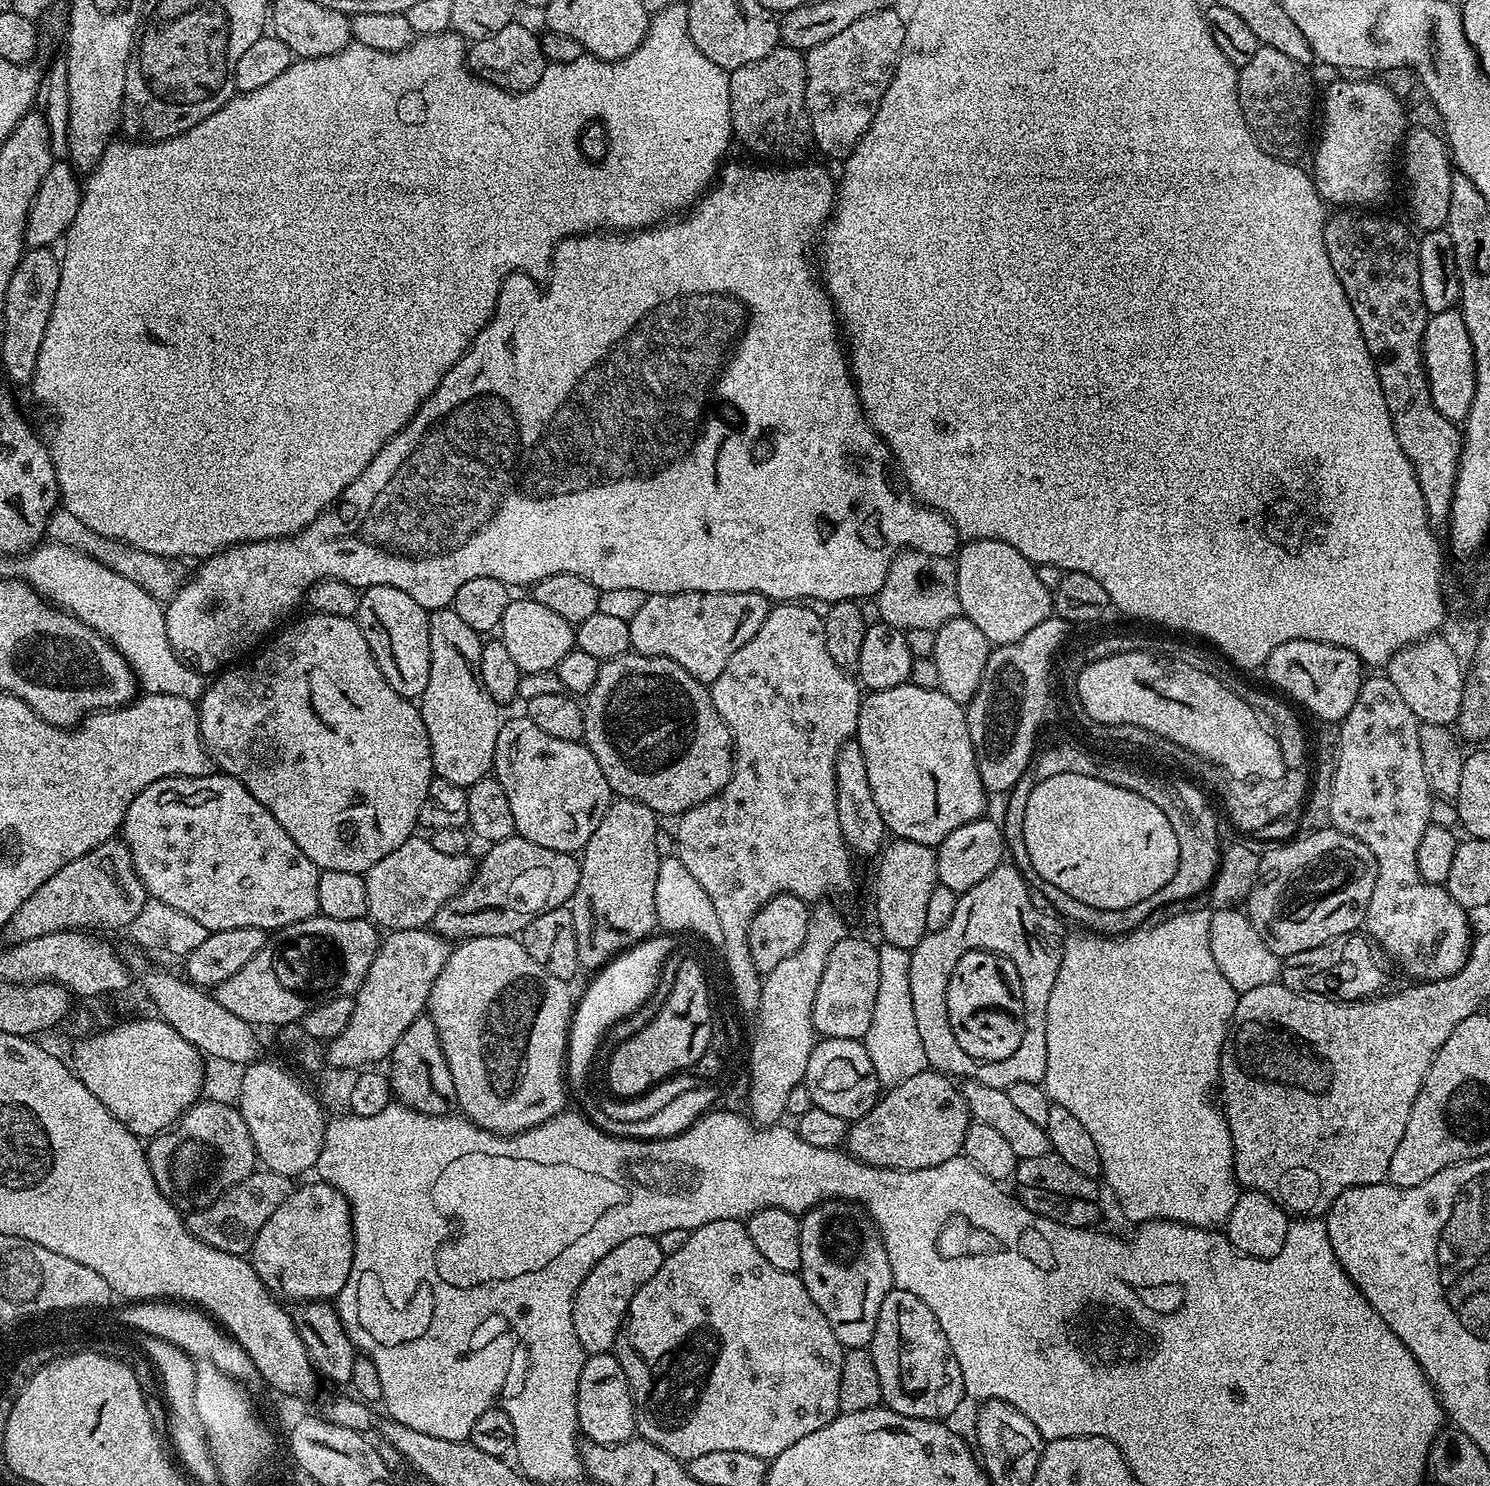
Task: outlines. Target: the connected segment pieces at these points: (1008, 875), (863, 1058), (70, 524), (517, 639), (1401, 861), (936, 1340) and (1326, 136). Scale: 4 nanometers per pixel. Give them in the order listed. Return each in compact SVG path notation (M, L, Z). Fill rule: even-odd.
M1002 862L997 868L990 870L990 874L986 874L986 878L982 878L982 882L978 882L978 886L974 886L970 890L966 890L957 895L954 914L950 918L950 923L946 926L942 926L942 930L928 932L922 938L922 942L918 942L918 946L911 949L910 999L914 1002L914 1019L918 1026L918 1035L922 1037L922 1050L926 1050L928 1068L931 1069L931 1071L941 1072L942 1075L949 1078L957 1078L956 1076L960 1076L959 1079L961 1081L970 1079L977 1080L978 1082L982 1082L982 1086L994 1086L995 1088L1002 1088L1005 1090L1010 1086L1014 1086L1014 1082L1034 1082L1035 1084L1040 1084L1041 1081L1043 1081L1044 1075L1046 1074L1046 1006L1050 1006L1050 993L1054 990L1054 981L1058 979L1058 966L1062 966L1062 950L1064 949L1066 931L1064 932L1063 928L1065 925L1061 923L1055 915L1049 914L1047 911L1044 913L1043 910L1032 901L1031 895L1033 896L1033 893L1030 891L1029 881L1016 869L1015 864L1011 862ZM968 951L990 951L1000 953L1014 964L1014 967L1018 972L1018 978L1021 979L1021 994L1022 1002L1024 1003L1024 1033L1022 1034L1022 1042L1019 1043L1018 1050L1014 1051L1014 1054L1011 1054L1008 1058L1003 1058L1002 1061L986 1061L981 1063L973 1060L970 1054L966 1054L966 1051L958 1046L958 1041L954 1038L954 1032L950 1026L950 1018L947 1016L947 983L950 982L950 976L954 971L954 966L956 966L958 960Z
M820 1038L812 1047L810 1062L806 1062L804 1085L810 1090L810 1098L815 1107L826 1110L830 1114L838 1114L838 1118L849 1122L862 1118L876 1105L882 1092L878 1082L878 1074L874 1070L874 1062L870 1062L870 1054L863 1042L850 1038Z
M57 508L52 512L45 535L49 541L52 540L60 546L76 550L92 558L91 561L95 565L114 570L120 577L129 579L130 582L143 590L144 595L149 599L157 600L161 604L171 600L188 577L187 571L184 572L181 561L150 554L148 551L131 547L120 540L100 535L96 531L90 530L80 518L75 518L74 514L63 508Z
M531 598L509 599L498 636L503 640L507 652L514 658L514 663L524 674L553 671L560 665L562 658L566 658L566 654L570 654L576 647L575 627L566 622L566 618L554 614L554 610L542 606L542 602Z
M1369 675L1364 683L1360 686L1360 693L1354 702L1354 706L1350 706L1350 714L1346 714L1344 720L1339 721L1340 728L1340 748L1336 752L1336 773L1332 779L1332 789L1330 790L1330 824L1339 832L1345 832L1351 836L1356 836L1366 846L1370 846L1370 852L1374 854L1376 865L1378 866L1378 878L1374 882L1374 894L1370 894L1370 906L1368 907L1368 918L1366 921L1367 935L1371 936L1393 961L1396 960L1409 972L1410 975L1416 976L1417 981L1424 982L1429 980L1441 980L1442 978L1450 978L1454 974L1458 974L1458 970L1464 968L1465 962L1468 960L1468 952L1472 949L1472 941L1474 939L1474 931L1468 925L1469 913L1458 902L1454 902L1454 898L1450 895L1447 887L1443 884L1431 884L1420 877L1418 870L1418 842L1422 842L1422 834L1426 834L1430 823L1430 806L1434 799L1434 793L1428 786L1426 778L1426 770L1422 770L1422 742L1420 741L1420 725L1421 721L1417 720L1414 710L1410 710L1410 706L1406 706L1406 702L1402 699L1402 693L1394 687L1394 682L1388 680L1387 675L1380 676Z
M893 1286L882 1298L870 1351L874 1370L878 1370L883 1403L898 1414L944 1422L966 1400L958 1358L954 1358L946 1333L938 1326L938 1318L934 1318L934 1310L918 1294Z
M1352 78L1356 80L1336 80L1322 92L1322 112L1324 121L1320 124L1320 141L1312 156L1310 175L1316 184L1318 194L1332 206L1372 206L1388 192L1392 184L1392 159L1397 159L1398 149L1406 135L1410 121L1404 117L1400 100L1376 78Z

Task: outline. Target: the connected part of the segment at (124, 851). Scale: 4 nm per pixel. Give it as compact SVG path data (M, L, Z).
M123 839L107 840L102 846L74 858L54 878L46 878L34 894L10 921L12 940L19 942L30 938L42 938L42 934L51 932L71 932L73 930L92 930L88 928L127 929L134 918L142 911L142 906L150 899L144 891L144 883L134 870L132 855Z

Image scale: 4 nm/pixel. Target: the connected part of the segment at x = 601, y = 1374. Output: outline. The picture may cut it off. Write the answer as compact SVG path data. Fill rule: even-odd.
M612 1352L588 1356L578 1378L576 1395L576 1423L594 1444L621 1444L637 1435L636 1407L632 1401L632 1391L626 1382L626 1374Z

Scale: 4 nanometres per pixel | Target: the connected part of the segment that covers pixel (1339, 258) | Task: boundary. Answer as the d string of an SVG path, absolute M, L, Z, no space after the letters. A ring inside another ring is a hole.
M1368 210L1333 212L1336 213L1333 216L1331 213L1324 222L1324 245L1326 254L1330 258L1330 266L1334 266L1334 274L1338 274L1342 290L1346 290L1350 310L1354 310L1354 318L1358 318L1366 350L1370 350L1372 361L1378 370L1378 382L1382 386L1382 394L1390 410L1390 418L1394 422L1398 444L1402 446L1406 458L1410 458L1414 466L1429 517L1433 521L1440 519L1443 521L1452 510L1456 471L1460 465L1462 432L1453 421L1438 414L1430 398L1430 386L1422 354L1422 338L1430 314L1422 302L1422 292L1418 282L1417 237L1415 235L1412 237L1413 229L1407 223L1404 225L1396 220L1387 220L1384 216L1371 216L1368 213L1371 211Z

